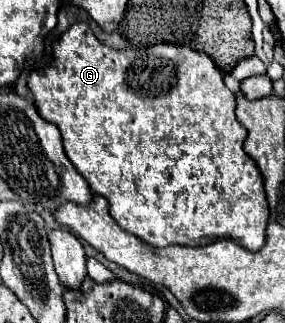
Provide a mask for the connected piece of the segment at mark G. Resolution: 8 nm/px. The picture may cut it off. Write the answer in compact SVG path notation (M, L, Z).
M79 22L77 26L73 24L65 34L61 34L59 40L53 42L53 62L45 68L31 70L27 76L27 84L31 84L33 104L39 112L39 116L59 128L67 158L77 168L77 172L87 180L89 188L107 198L109 212L123 230L139 236L147 244L159 246L159 248L171 246L171 244L205 246L219 238L229 238L233 242L239 242L239 246L243 246L251 252L257 252L265 244L269 208L267 208L267 198L265 198L265 190L263 190L263 178L261 178L255 162L243 150L247 130L235 118L235 94L225 86L221 70L215 66L215 62L205 52L197 52L197 50L191 50L189 46L173 46L173 44L115 50L115 48L101 44L89 26L85 22Z

